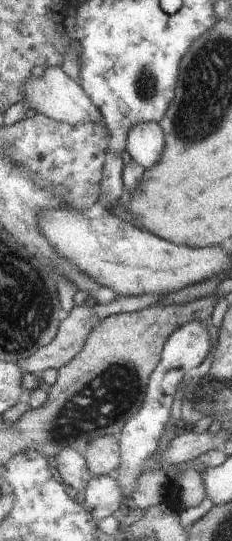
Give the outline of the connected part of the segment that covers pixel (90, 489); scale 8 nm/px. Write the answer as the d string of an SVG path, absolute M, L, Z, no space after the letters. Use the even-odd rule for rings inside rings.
M93 476L83 493L82 505L95 521L115 516L125 499L111 476Z

